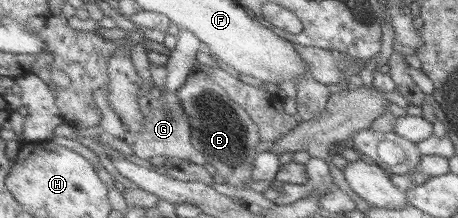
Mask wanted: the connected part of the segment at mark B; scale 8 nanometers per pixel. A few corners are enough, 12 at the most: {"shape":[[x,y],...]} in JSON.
{"shape":[[201,72],[177,101],[190,143],[228,187],[247,188],[260,136]]}

